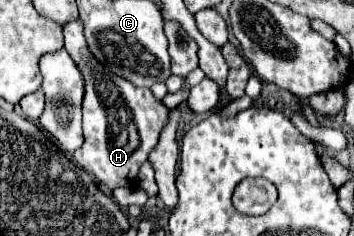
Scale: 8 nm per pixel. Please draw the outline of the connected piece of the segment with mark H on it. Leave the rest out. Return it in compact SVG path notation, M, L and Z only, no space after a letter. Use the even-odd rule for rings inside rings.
M71 21L63 27L65 49L77 61L85 77L85 101L83 101L83 135L85 143L75 151L75 163L87 173L93 173L97 181L111 191L135 183L139 167L147 161L149 153L159 143L163 127L169 123L171 109L157 101L151 89L141 89L113 77L87 49L81 21ZM111 75L111 77L109 77Z

